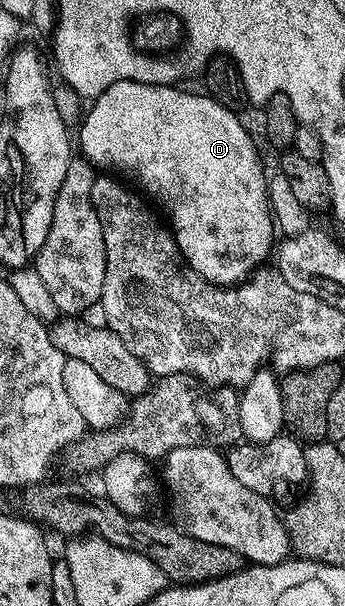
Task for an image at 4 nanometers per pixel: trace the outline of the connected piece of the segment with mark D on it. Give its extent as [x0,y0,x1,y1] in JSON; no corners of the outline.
[76,80,276,286]

